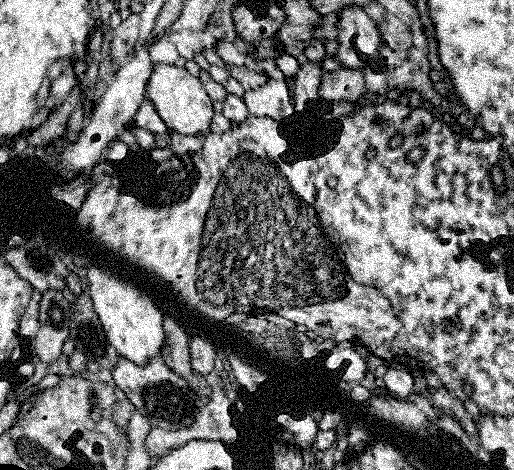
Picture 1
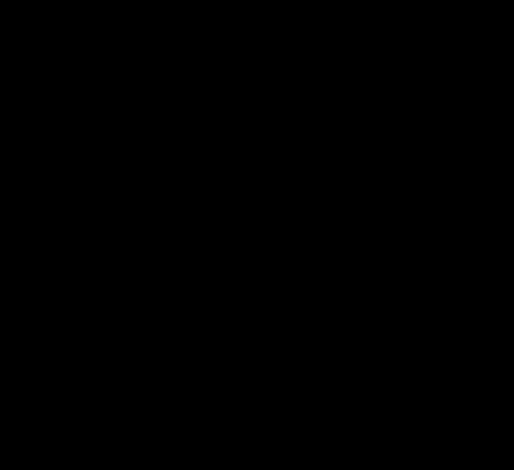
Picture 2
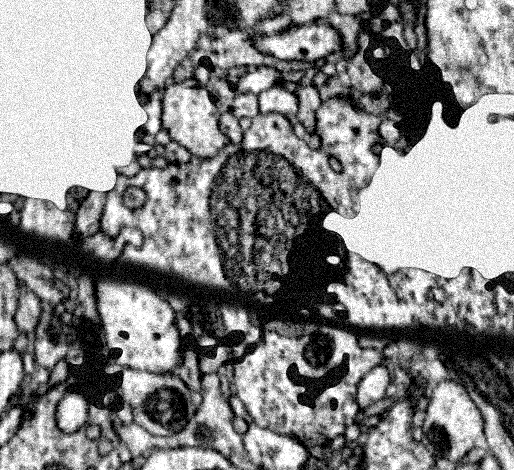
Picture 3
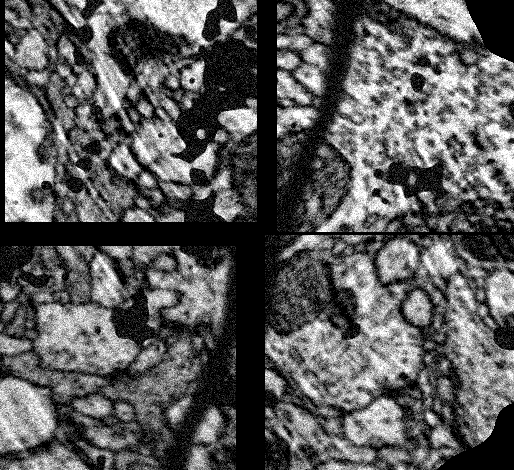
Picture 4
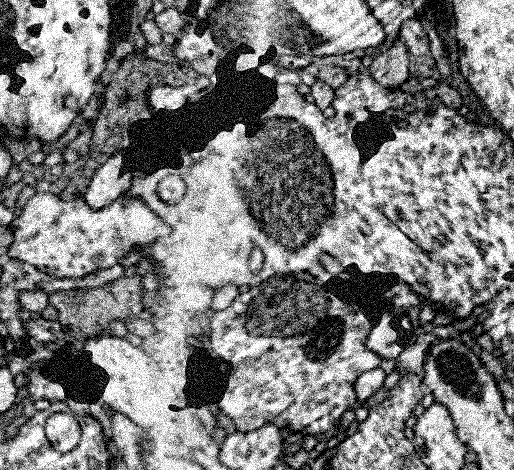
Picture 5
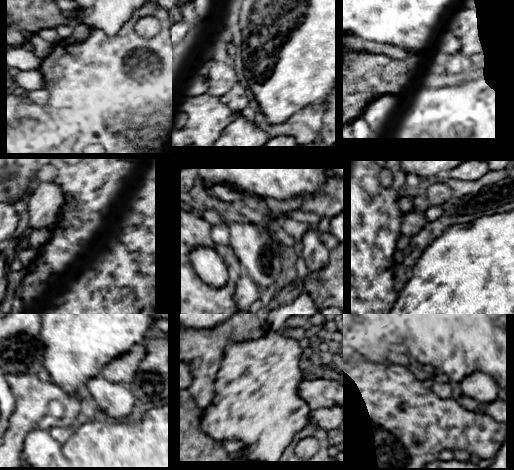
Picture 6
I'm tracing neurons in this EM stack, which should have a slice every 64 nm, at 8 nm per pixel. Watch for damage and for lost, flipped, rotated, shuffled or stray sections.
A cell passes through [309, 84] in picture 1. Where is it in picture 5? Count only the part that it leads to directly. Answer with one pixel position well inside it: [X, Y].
[324, 94]

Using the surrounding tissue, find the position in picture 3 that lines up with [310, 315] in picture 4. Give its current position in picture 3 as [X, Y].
[291, 329]

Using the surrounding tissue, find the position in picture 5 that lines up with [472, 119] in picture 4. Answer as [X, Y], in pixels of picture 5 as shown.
[511, 241]

